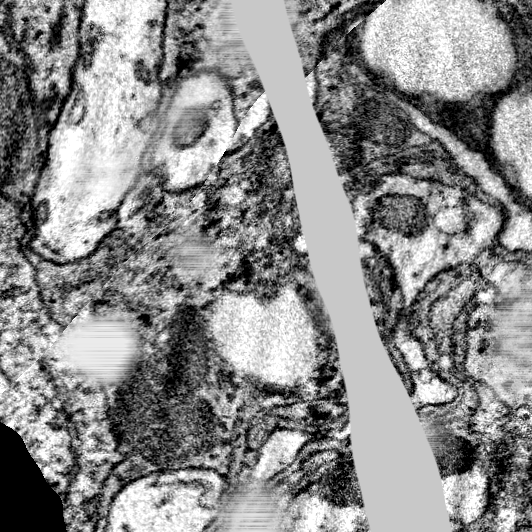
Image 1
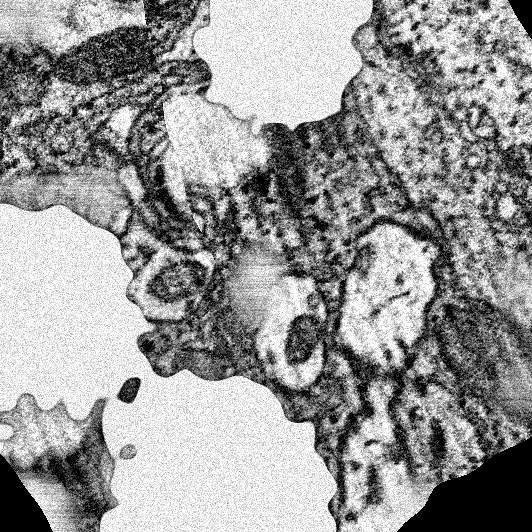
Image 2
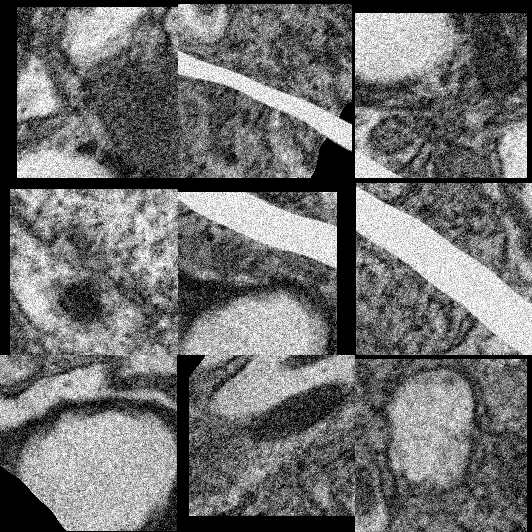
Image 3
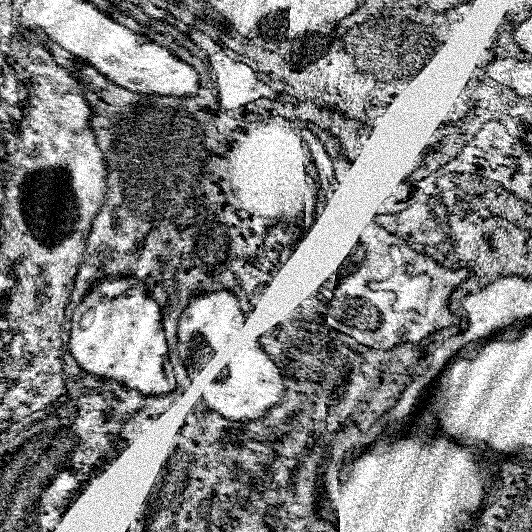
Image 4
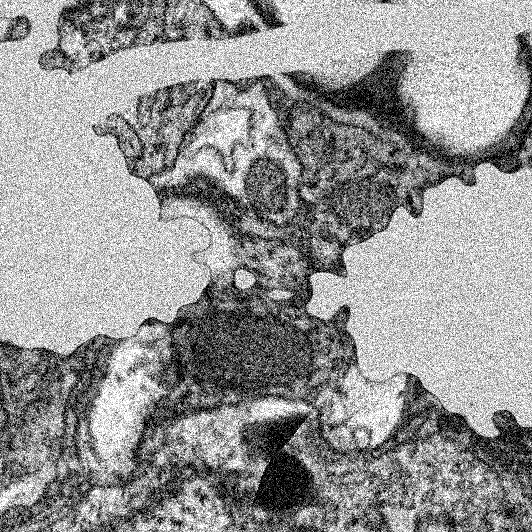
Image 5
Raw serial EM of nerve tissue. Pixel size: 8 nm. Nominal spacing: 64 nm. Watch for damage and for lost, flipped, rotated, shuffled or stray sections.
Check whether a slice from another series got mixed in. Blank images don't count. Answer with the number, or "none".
none

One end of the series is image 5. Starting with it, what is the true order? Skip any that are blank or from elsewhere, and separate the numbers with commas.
5, 4, 3, 2, 1

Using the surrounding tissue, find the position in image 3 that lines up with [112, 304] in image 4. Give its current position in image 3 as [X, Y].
[418, 378]

